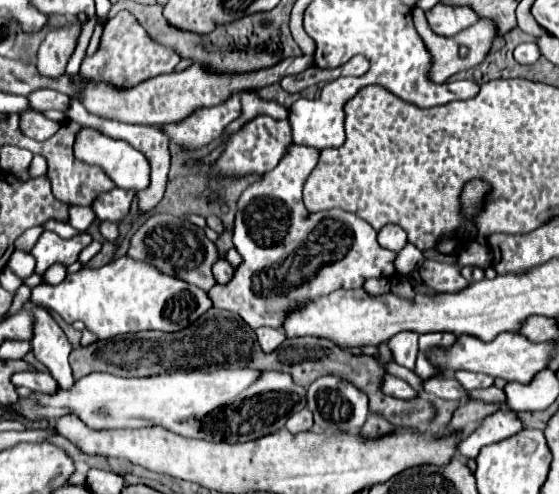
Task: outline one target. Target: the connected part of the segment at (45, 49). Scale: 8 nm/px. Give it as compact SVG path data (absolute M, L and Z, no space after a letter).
M74 23L70 27L52 27L48 31L46 41L40 45L36 59L36 67L42 77L58 79L64 75L66 63L74 53L80 29L82 25Z

